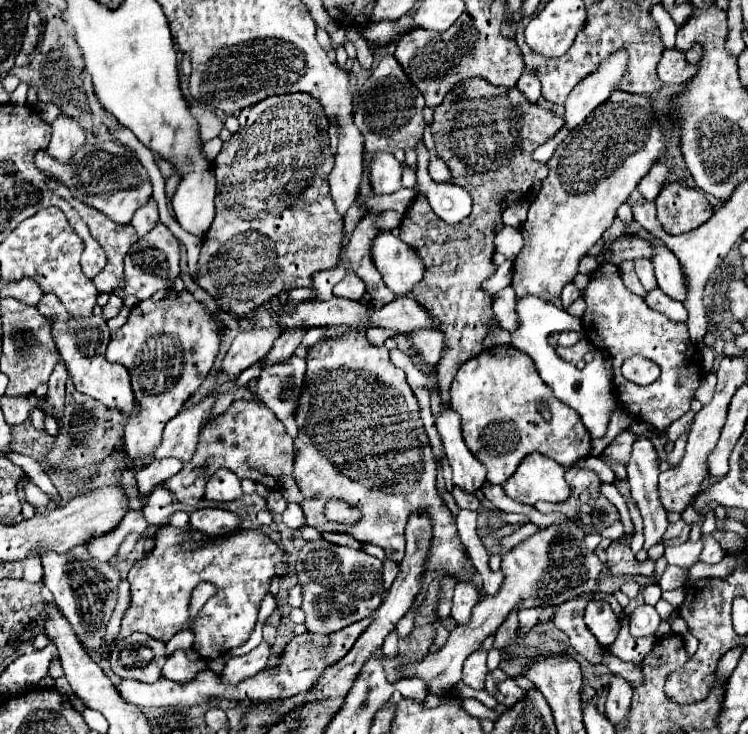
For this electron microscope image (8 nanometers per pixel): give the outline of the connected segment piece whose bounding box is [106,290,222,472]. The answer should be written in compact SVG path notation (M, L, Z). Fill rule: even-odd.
M164 290L164 296L154 296L148 300L138 302L128 316L128 322L116 330L110 338L108 350L106 350L106 360L122 364L128 368L132 376L132 386L134 386L134 396L140 404L140 414L130 418L126 428L124 428L124 450L130 462L140 462L134 466L134 472L144 470L152 460L154 460L154 450L162 440L162 430L166 422L176 416L178 408L186 402L186 398L202 384L204 376L210 372L212 362L218 354L220 346L220 334L218 326L222 322L216 320L206 306L202 306L190 292L174 292L174 290Z

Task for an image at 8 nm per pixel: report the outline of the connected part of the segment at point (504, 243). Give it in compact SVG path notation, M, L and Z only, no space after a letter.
M504 226L502 230L496 232L494 244L496 244L498 252L502 252L506 258L514 260L518 256L518 252L522 250L522 246L524 246L524 238L522 238L522 232L518 228Z

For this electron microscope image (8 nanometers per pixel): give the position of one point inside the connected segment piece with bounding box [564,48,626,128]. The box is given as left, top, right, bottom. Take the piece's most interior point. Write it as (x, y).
(590, 92)

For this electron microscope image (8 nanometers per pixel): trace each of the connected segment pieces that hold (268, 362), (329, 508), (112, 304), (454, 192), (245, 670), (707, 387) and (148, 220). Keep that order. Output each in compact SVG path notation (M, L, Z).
M296 328L296 330L284 330L280 340L274 344L274 348L264 356L262 364L260 364L260 370L266 370L282 360L288 360L294 350L296 350L296 344L300 342L300 336L302 336L302 328Z
M340 499L330 500L325 507L325 516L338 523L353 524L361 518L360 511Z
M110 294L110 300L108 300L108 304L104 306L104 318L106 318L106 320L114 318L114 316L120 312L120 308L122 308L122 298L116 296L116 294Z
M424 140L418 142L416 146L416 154L418 154L418 166L416 166L416 174L418 174L418 182L414 186L416 192L422 192L432 210L448 224L456 224L460 220L464 220L470 210L472 210L472 200L470 194L462 188L446 188L446 184L438 184L430 178L428 174L428 162L430 162L430 152L424 144Z
M262 640L262 644L256 646L252 652L248 652L244 656L232 656L226 662L222 678L230 684L238 684L240 680L250 678L250 676L258 674L260 670L264 670L266 664L268 664L270 654L272 654L272 646Z
M715 373L707 374L701 380L700 386L695 392L695 398L701 402L703 406L710 403L713 398L717 384L717 377Z
M150 198L142 208L138 208L138 212L134 214L132 226L136 230L138 236L144 236L154 224L158 222L158 208L156 208L156 200Z

